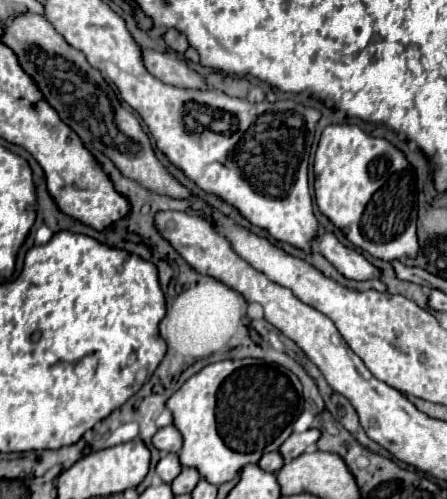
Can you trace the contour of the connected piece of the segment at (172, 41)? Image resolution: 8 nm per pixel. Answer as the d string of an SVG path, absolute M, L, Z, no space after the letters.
M170 28L166 34L164 34L164 40L166 40L166 44L174 50L174 52L178 52L178 54L184 54L186 50L188 50L188 40L186 40L186 36L182 34L182 32L178 32L176 28Z

